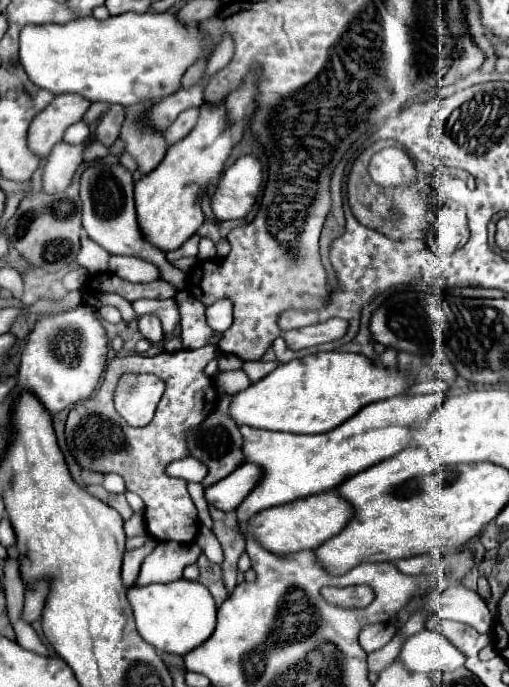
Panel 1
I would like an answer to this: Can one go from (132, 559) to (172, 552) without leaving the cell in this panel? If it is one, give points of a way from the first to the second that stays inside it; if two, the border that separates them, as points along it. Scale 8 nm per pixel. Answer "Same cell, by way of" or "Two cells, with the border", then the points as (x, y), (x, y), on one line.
Two cells, with the border (136, 585), (137, 578), (139, 577), (139, 572), (141, 571), (141, 566), (143, 565), (145, 558), (155, 549), (157, 542)

